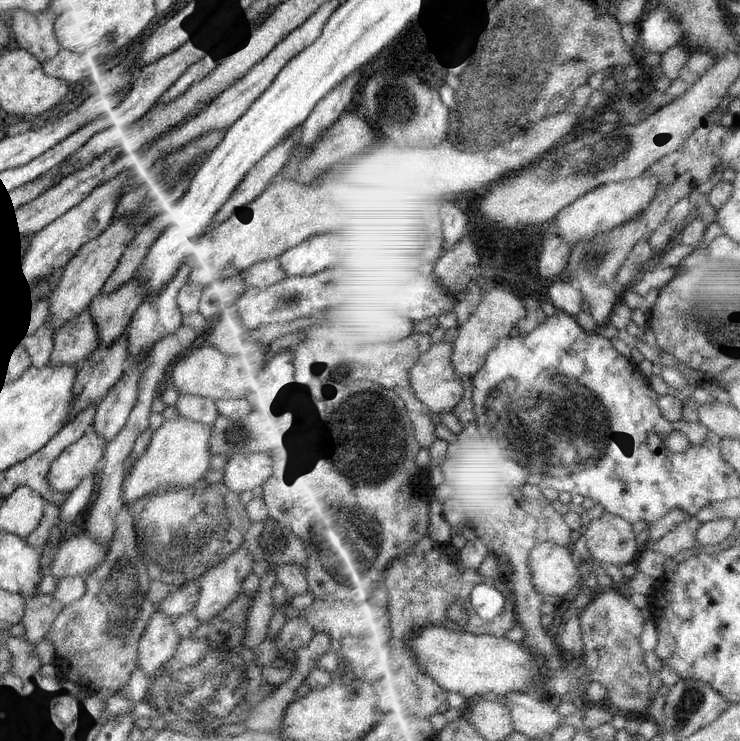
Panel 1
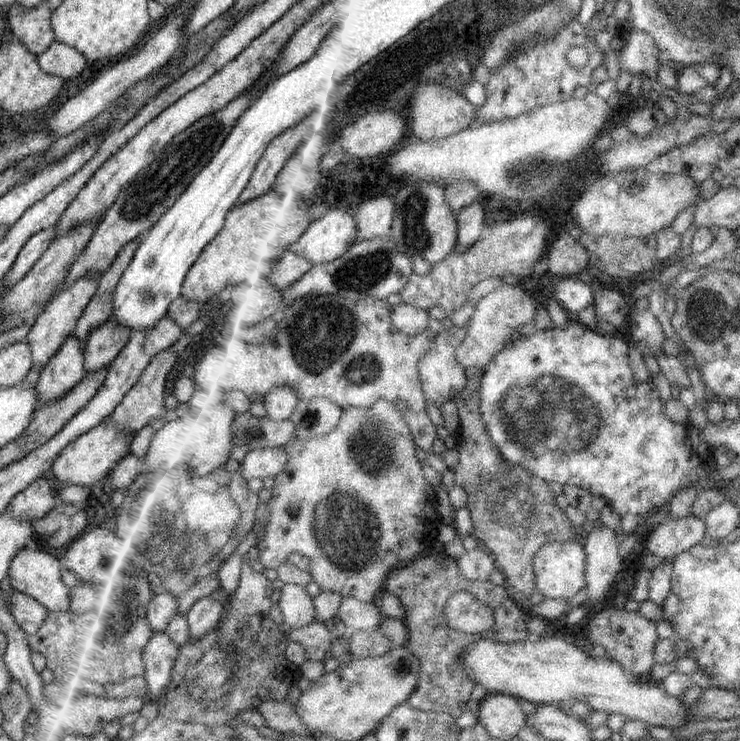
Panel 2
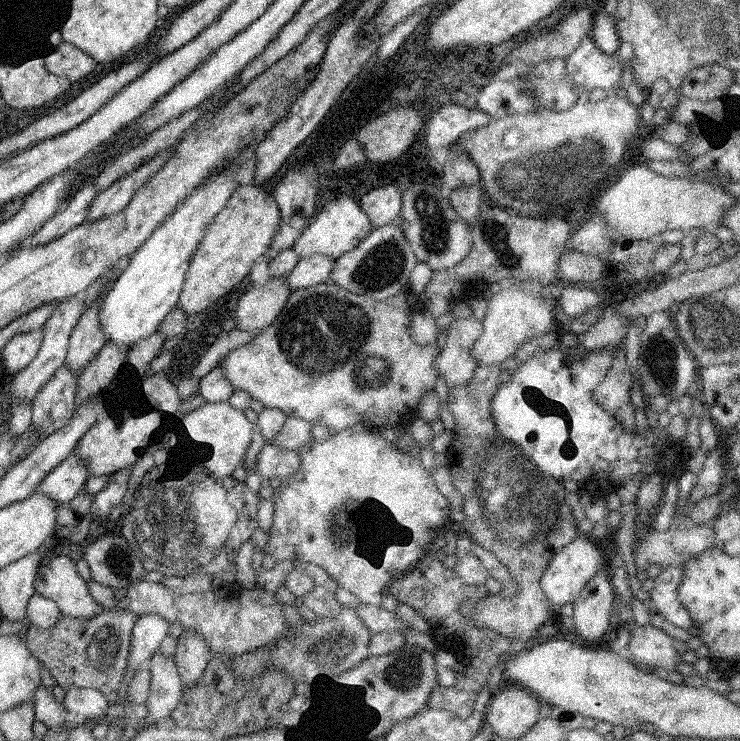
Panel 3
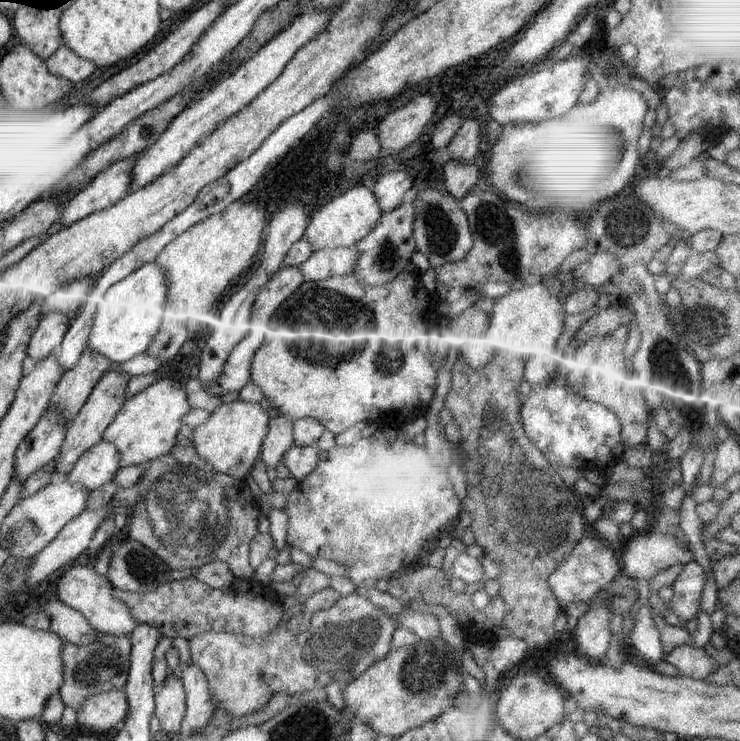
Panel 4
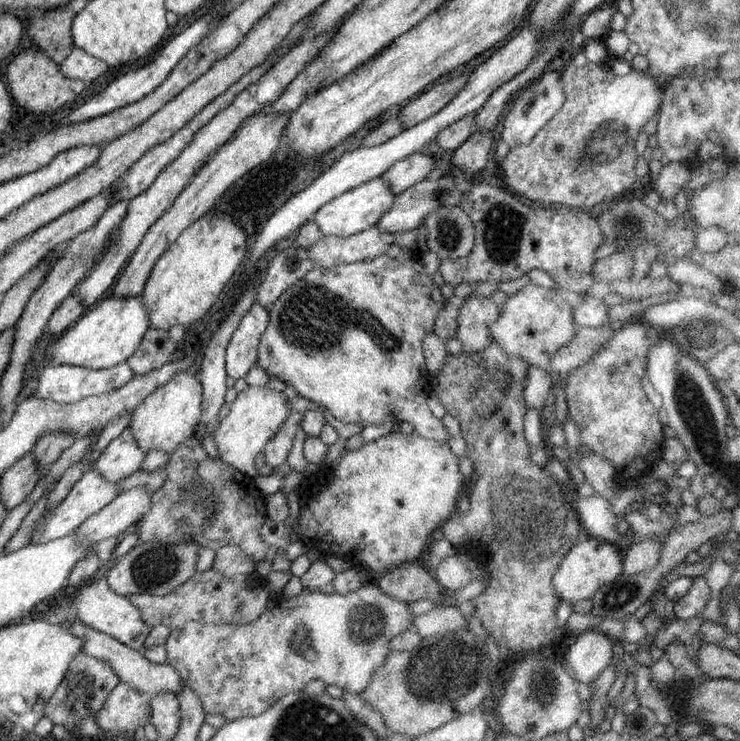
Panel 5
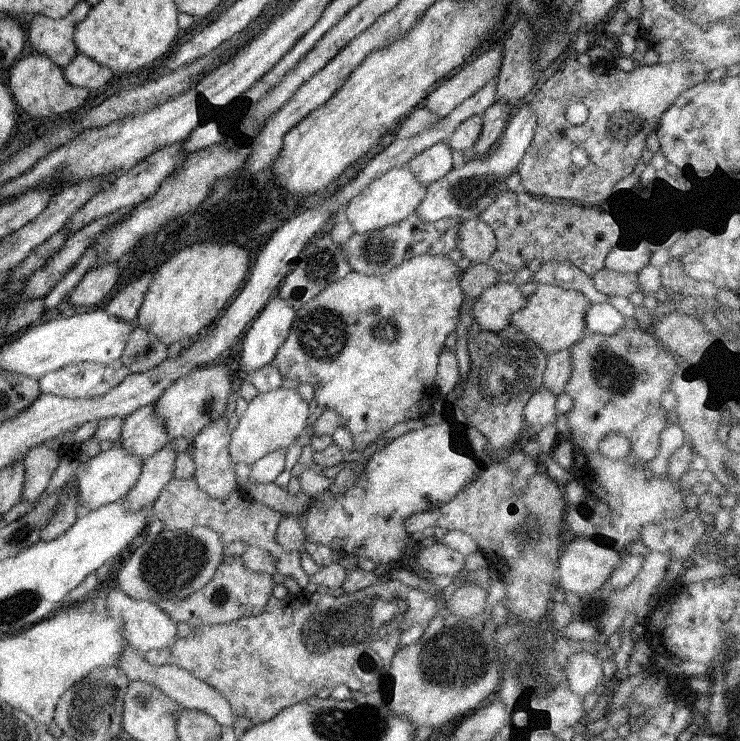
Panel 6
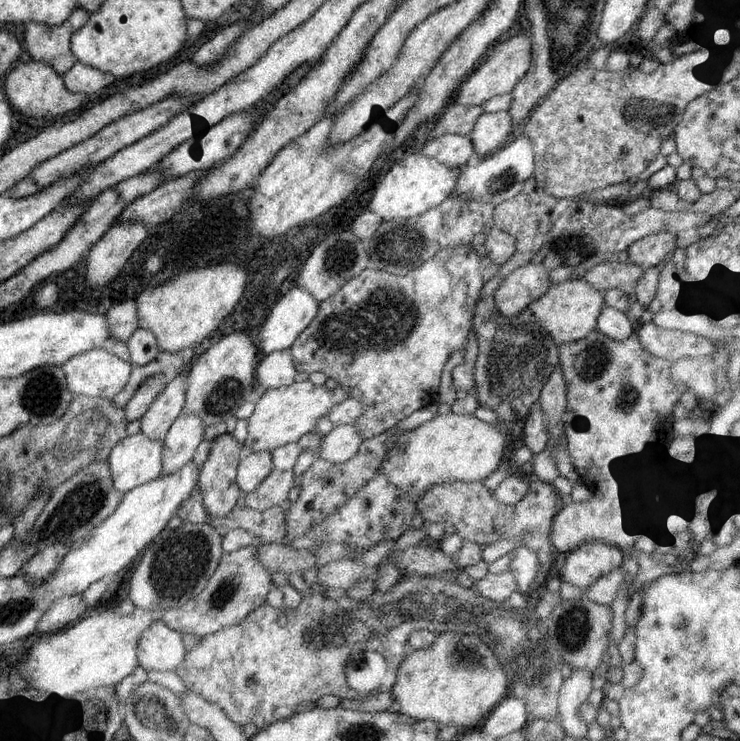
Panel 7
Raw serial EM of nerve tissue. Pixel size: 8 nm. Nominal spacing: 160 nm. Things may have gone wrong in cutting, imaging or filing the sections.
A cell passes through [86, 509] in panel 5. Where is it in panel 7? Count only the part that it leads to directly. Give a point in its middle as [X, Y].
[135, 461]

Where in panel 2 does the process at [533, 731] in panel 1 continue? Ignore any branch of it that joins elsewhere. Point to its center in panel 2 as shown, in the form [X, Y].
[555, 725]

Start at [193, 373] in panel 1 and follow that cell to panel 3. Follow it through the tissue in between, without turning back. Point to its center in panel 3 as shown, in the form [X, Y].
[332, 358]

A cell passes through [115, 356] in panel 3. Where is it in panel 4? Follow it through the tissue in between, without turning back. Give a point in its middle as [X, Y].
[107, 398]

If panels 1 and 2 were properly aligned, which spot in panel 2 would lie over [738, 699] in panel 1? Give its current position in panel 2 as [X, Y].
[731, 705]

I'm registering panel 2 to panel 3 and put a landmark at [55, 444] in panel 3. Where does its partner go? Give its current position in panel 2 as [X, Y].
[53, 448]

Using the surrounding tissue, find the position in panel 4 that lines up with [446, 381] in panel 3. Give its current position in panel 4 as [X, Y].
[450, 382]

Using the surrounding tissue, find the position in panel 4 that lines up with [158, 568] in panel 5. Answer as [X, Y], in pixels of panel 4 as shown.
[164, 569]

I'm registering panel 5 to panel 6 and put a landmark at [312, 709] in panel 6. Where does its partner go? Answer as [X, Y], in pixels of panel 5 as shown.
[304, 707]

